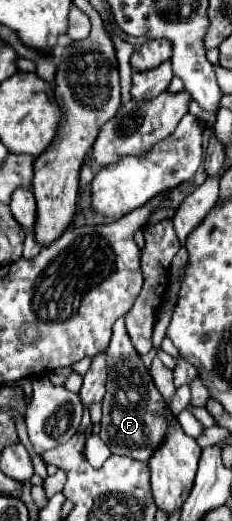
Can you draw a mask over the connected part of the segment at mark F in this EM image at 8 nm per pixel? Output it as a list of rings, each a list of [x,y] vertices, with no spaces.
[[[123,317],[113,325],[113,337],[107,347],[107,391],[101,401],[103,419],[101,419],[101,439],[115,455],[125,455],[137,461],[147,463],[151,455],[161,447],[169,429],[169,403],[157,391],[149,369],[135,351]]]

